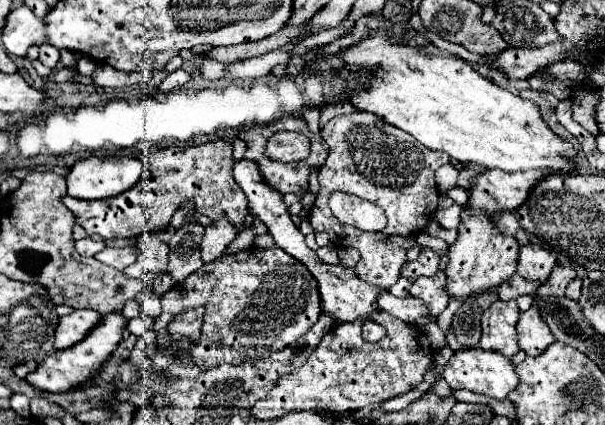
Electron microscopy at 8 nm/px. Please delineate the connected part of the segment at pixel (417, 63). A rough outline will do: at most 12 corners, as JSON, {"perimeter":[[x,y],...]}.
{"perimeter":[[378,31],[350,103],[486,169],[578,173],[534,101]]}

